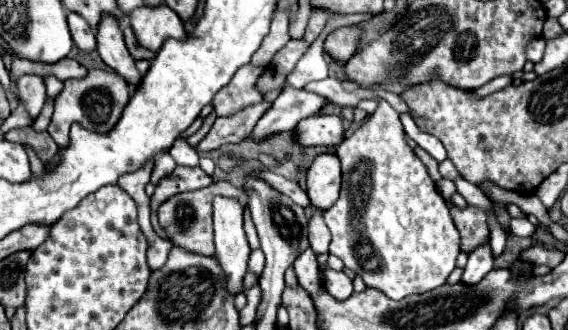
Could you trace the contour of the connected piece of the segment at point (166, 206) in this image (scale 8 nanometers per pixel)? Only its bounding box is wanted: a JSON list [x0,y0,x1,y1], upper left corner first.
[158,181,246,255]

